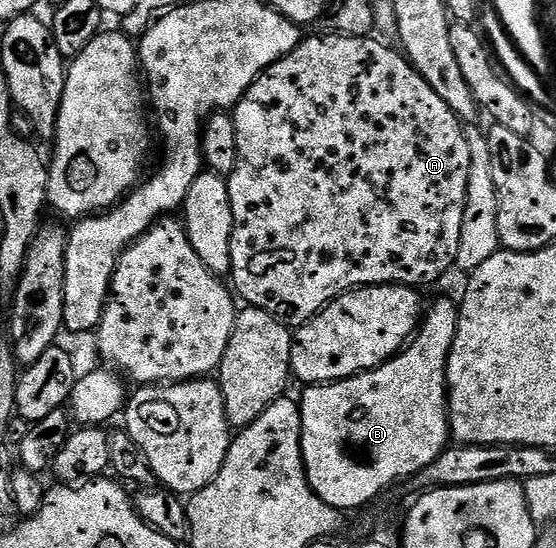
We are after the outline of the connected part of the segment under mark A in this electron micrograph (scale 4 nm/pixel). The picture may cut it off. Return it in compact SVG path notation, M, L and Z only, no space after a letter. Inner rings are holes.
M324 35L302 39L294 52L262 72L231 112L237 139L237 164L227 177L233 215L231 284L246 305L267 310L282 322L294 320L297 326L322 312L344 292L368 288L370 284L433 284L449 267L452 269L459 254L459 230L463 230L469 181L470 141L465 140L462 121L404 55L396 47L388 48L374 38Z

